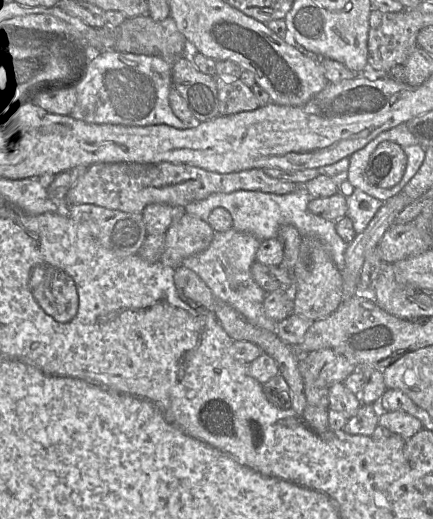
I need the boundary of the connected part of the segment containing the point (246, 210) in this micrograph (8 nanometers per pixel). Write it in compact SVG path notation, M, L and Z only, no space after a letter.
M300 186L288 194L274 194L261 191L235 191L231 193L213 193L207 198L187 204L185 212L191 216L208 221L211 211L222 207L229 211L233 220L233 228L238 232L250 234L261 242L277 237L283 225L296 227L302 237L316 237L325 245L337 267L342 271L345 264L345 252L348 243L336 230L336 222L313 214L308 209L312 197L305 186Z

